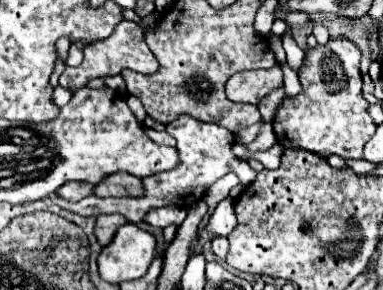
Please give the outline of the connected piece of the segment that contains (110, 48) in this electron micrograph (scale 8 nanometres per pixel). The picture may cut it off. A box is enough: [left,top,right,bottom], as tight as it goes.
[58,19,158,92]

